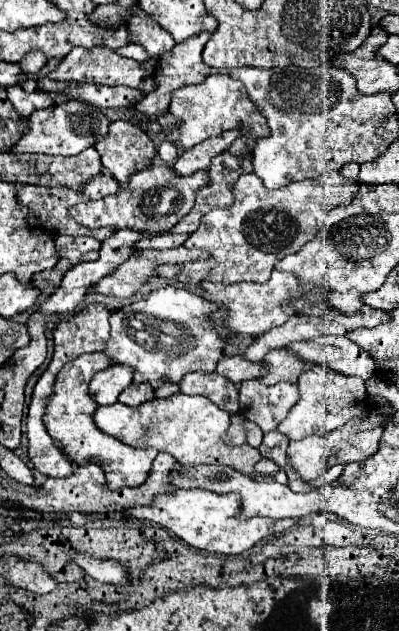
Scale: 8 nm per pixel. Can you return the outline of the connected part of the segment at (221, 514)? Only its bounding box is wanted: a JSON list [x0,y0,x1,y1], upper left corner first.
[126,488,298,554]

